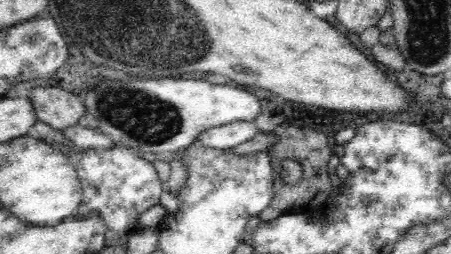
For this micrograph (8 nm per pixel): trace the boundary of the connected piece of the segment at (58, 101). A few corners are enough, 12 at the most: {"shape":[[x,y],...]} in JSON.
{"shape":[[47,83],[28,99],[37,120],[62,133],[88,113],[81,95]]}

